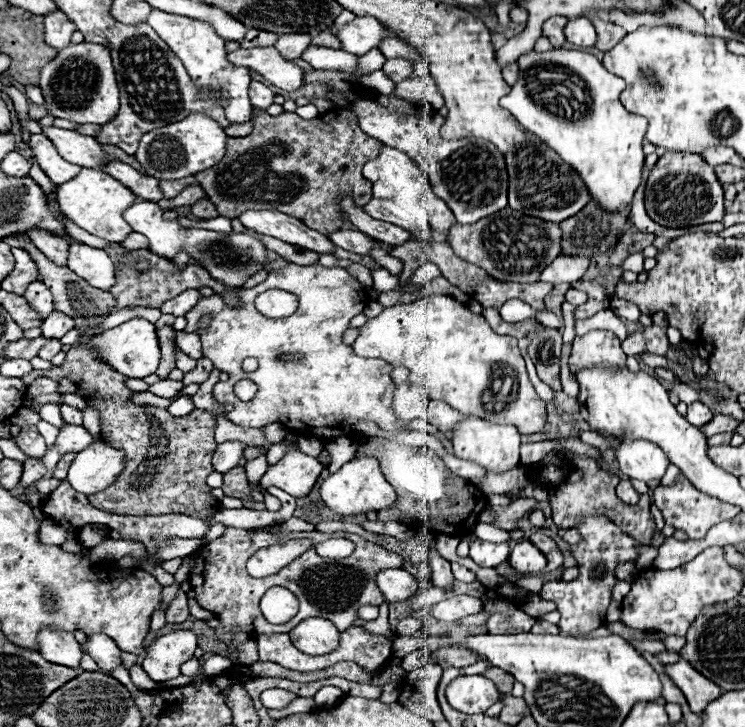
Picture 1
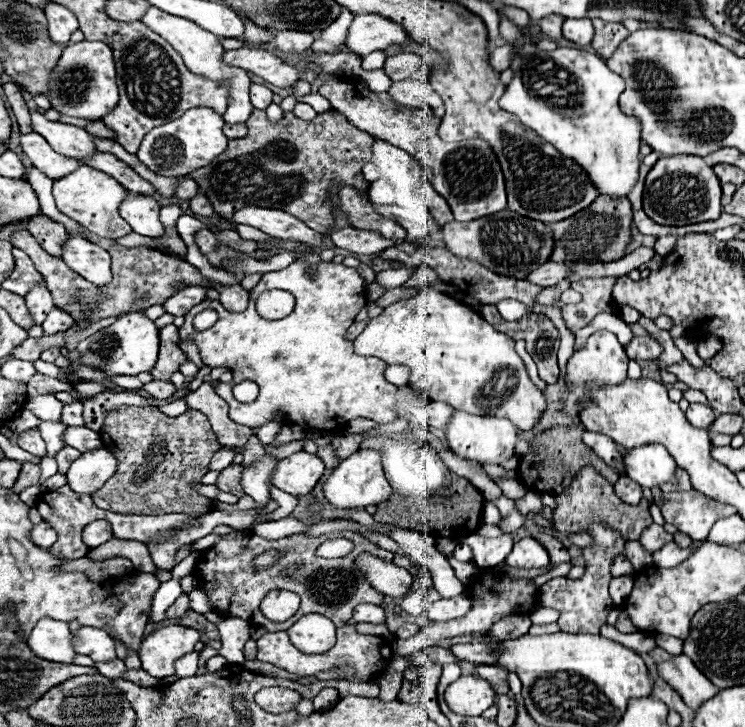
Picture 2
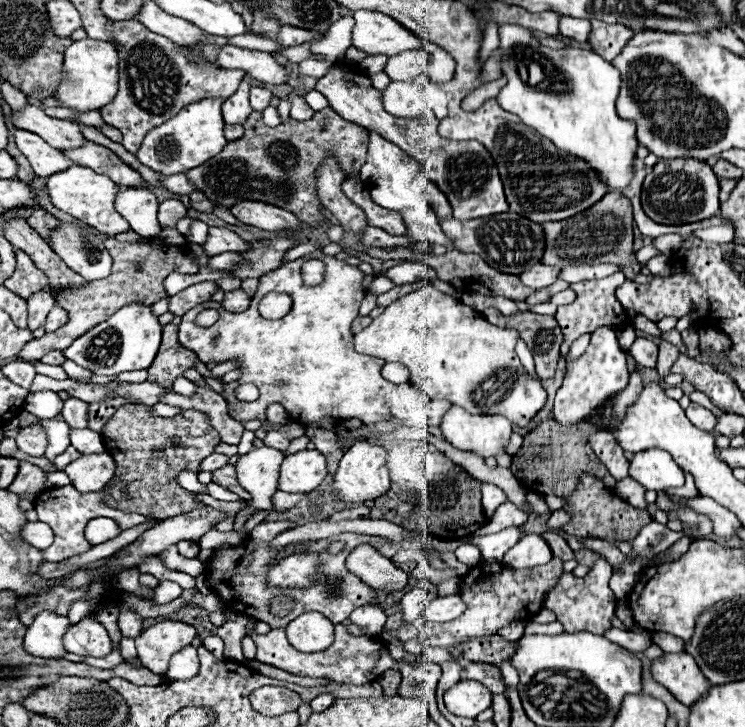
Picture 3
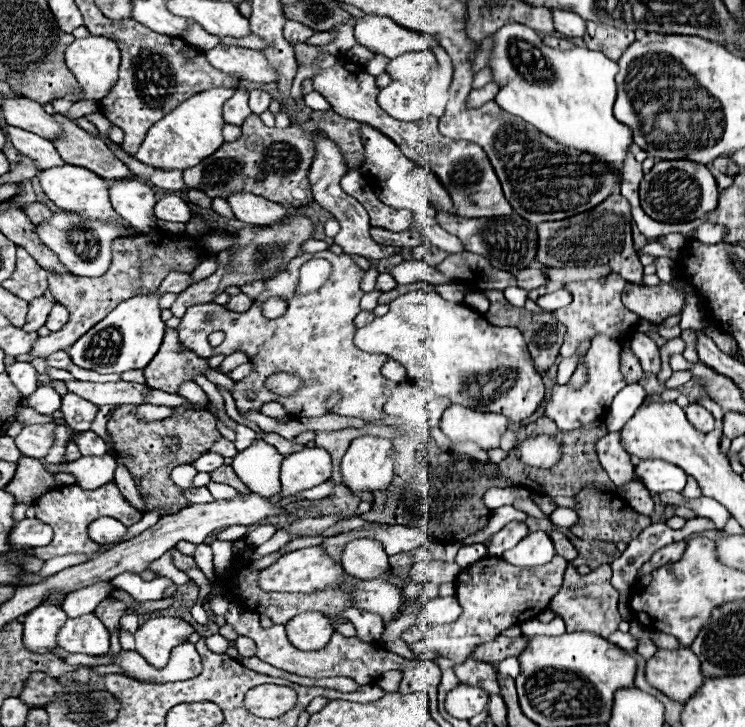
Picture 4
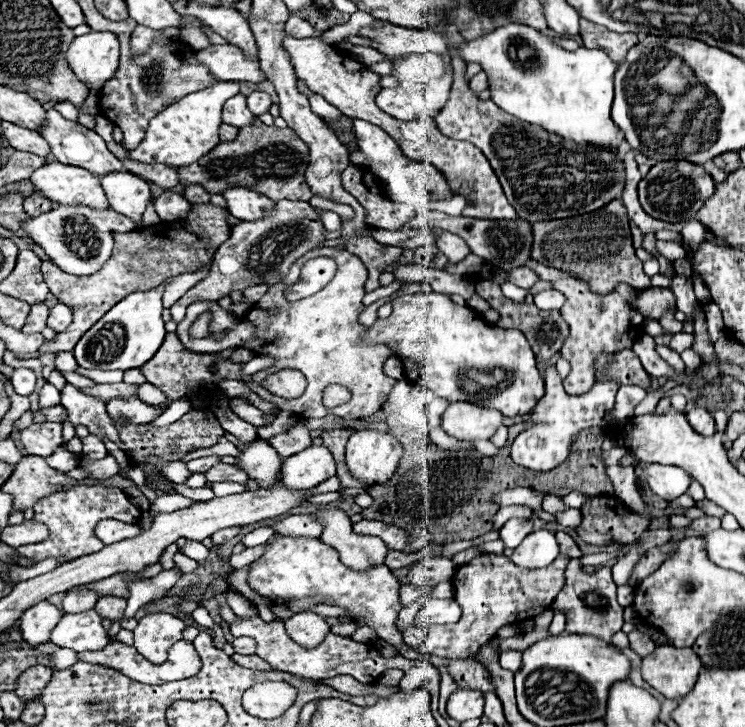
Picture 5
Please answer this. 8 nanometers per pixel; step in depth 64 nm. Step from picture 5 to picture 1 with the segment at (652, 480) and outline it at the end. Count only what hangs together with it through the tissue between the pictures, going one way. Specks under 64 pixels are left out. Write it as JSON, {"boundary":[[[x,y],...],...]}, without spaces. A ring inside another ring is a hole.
{"boundary":[[[612,440],[612,442],[616,442],[614,452],[620,470],[630,480],[642,482],[662,480],[666,468],[670,466],[670,460],[660,446],[646,440]]]}

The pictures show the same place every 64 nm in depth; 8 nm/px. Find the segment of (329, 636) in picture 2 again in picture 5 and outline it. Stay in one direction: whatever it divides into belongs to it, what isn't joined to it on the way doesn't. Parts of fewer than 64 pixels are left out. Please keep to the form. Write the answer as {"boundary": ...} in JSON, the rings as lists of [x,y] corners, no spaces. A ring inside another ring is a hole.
{"boundary":[[[314,612],[294,614],[292,618],[288,618],[284,622],[284,626],[286,626],[286,634],[294,642],[302,644],[304,648],[318,646],[326,638],[326,634],[330,632],[330,626],[324,622],[324,618]]]}

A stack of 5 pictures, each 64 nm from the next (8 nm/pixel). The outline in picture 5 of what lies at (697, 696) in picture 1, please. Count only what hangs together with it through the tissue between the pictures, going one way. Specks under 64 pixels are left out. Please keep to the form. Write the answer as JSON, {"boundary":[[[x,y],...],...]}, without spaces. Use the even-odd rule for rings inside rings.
{"boundary":[[[658,646],[650,656],[642,658],[642,678],[666,698],[682,698],[698,680],[702,662],[692,648]]]}

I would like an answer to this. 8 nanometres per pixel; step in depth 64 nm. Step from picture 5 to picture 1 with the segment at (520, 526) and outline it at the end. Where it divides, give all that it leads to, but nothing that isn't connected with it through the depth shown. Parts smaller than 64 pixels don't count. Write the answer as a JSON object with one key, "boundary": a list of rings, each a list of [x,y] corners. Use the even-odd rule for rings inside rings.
{"boundary":[[[474,538],[470,542],[470,558],[482,568],[496,568],[498,564],[508,560],[508,554],[510,554],[508,542],[494,544],[480,538]]]}

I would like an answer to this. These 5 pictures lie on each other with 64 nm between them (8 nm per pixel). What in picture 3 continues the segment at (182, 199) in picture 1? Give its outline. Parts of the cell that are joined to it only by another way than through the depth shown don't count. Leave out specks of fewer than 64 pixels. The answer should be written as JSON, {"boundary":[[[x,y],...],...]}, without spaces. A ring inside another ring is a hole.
{"boundary":[[[170,174],[170,176],[162,176],[160,178],[160,184],[162,188],[178,194],[178,196],[184,196],[184,194],[190,194],[194,192],[194,184],[190,184],[190,180],[186,178],[186,174]]]}

